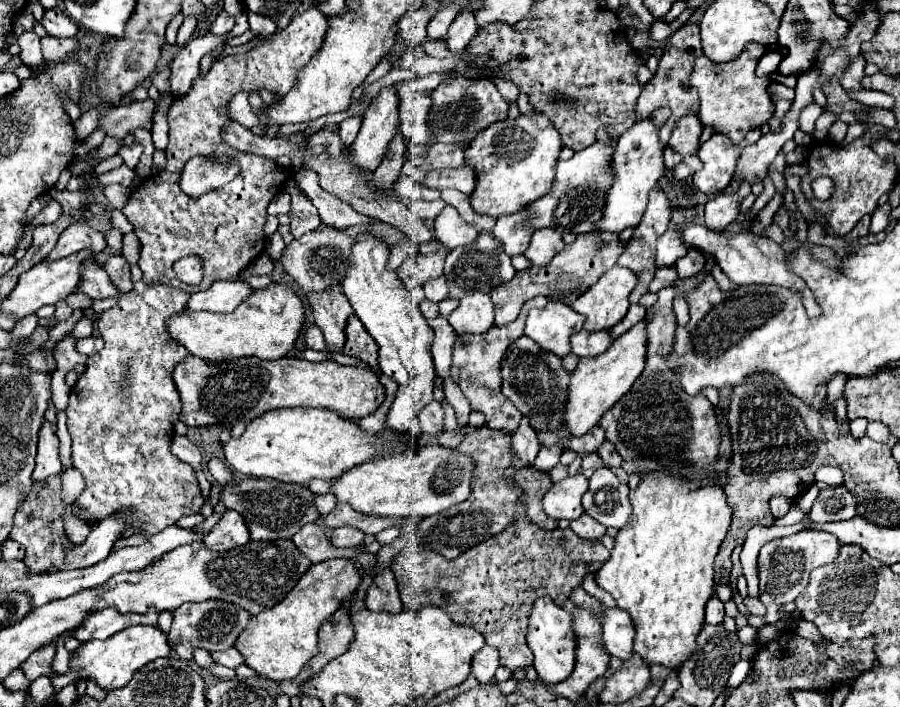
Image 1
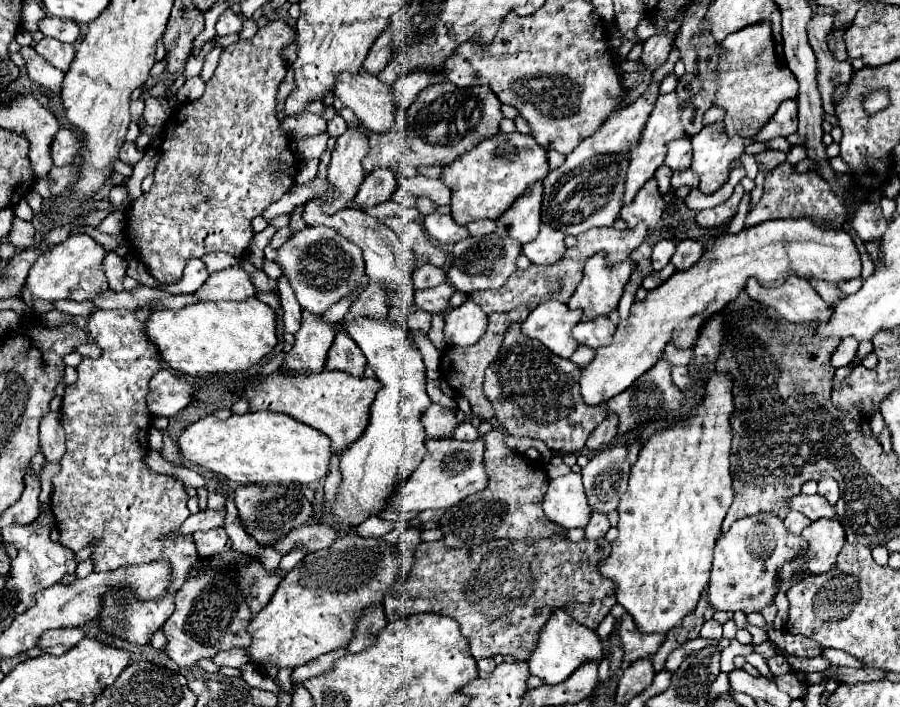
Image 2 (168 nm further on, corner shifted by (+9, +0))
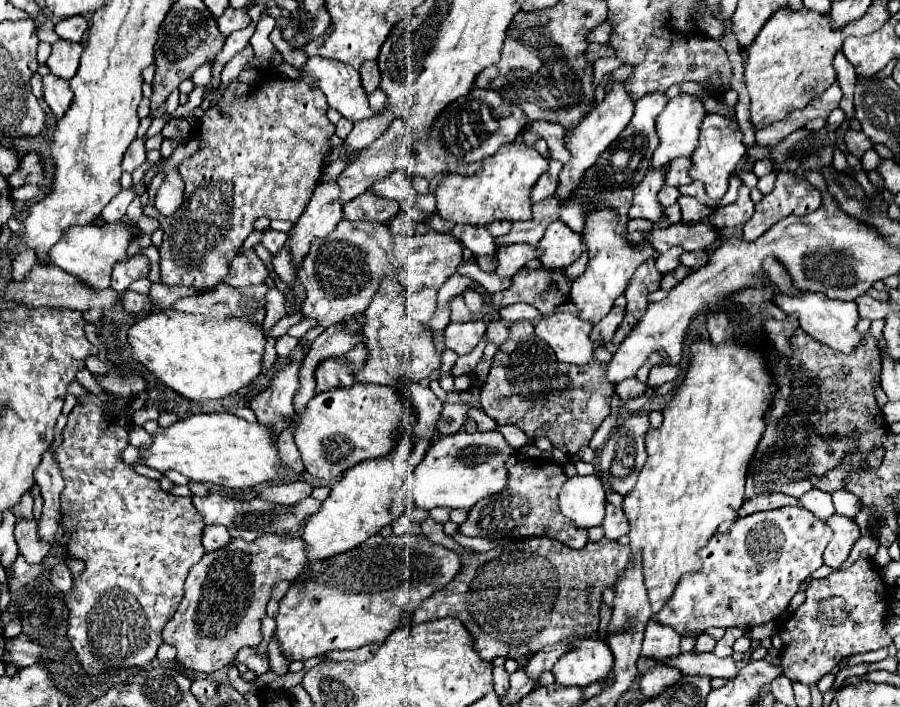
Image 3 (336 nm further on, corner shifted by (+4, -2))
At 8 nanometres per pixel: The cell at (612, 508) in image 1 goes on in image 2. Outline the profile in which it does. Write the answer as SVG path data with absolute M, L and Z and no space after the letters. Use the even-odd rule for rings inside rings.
M625 445L605 447L605 451L597 453L587 467L581 469L585 493L595 511L609 513L611 509L617 509L619 499L627 489L629 469Z

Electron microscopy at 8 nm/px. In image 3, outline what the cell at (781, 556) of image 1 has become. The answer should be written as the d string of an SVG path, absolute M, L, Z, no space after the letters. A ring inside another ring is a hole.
M832 515L830 519L826 519L826 523L830 523L830 529L834 531L834 535L824 551L824 565L832 569L840 569L842 563L848 559L852 545L860 539L858 525L854 525L852 519L842 515Z

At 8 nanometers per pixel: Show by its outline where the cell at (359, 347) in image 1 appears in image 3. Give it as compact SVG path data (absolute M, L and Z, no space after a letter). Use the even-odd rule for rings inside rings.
M338 357L324 359L316 369L316 393L328 391L334 387L352 387L354 383L356 381L350 367Z

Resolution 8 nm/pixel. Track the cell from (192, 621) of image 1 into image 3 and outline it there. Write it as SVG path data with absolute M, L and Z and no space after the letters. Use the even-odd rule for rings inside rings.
M266 533L264 537L258 537L256 541L248 543L242 539L232 539L226 549L218 549L212 553L206 553L190 571L186 577L186 593L178 607L178 611L172 615L172 619L166 623L162 637L164 643L170 643L178 649L176 661L184 665L186 669L200 671L200 673L212 673L220 671L234 663L236 653L242 647L258 647L262 641L260 635L260 619L266 615L266 603L270 599L272 587L282 579L298 579L306 565L306 541L300 535L276 535Z

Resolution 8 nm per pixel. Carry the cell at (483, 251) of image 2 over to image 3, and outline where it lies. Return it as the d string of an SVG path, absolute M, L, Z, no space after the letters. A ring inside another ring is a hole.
M516 243L516 245L500 245L496 247L494 261L496 261L496 273L500 277L512 277L520 267L524 267L530 259L536 259L538 253L532 245Z

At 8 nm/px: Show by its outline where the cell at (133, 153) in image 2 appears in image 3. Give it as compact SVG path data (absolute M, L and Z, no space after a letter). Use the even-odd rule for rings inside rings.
M136 139L128 151L124 153L124 159L122 159L122 169L132 173L136 167L140 167L142 163L146 161L146 149L144 149L144 139Z

